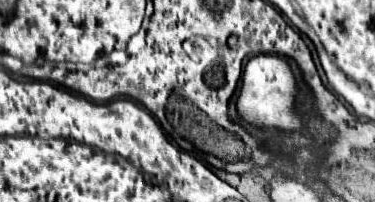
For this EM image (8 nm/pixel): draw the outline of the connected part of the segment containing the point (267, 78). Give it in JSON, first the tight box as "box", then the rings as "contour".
{"box":[237,55,301,129],"contour":[[[277,55],[251,57],[243,71],[243,87],[237,99],[241,117],[261,129],[301,129],[301,119],[293,113],[295,77],[285,59]]]}

